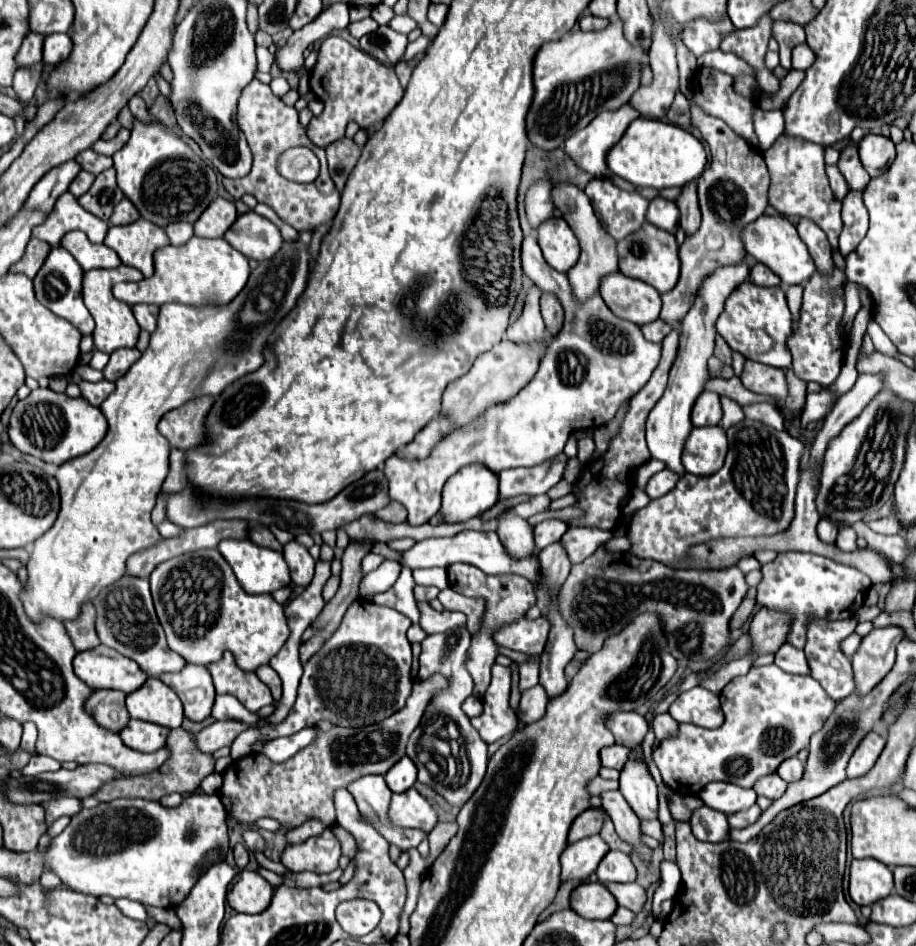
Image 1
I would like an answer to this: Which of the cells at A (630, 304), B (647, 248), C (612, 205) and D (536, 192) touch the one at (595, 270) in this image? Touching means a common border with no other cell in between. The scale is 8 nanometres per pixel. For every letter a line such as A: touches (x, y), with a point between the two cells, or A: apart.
A: touches (603, 276)
B: touches (617, 257)
C: touches (597, 217)
D: touches (551, 196)

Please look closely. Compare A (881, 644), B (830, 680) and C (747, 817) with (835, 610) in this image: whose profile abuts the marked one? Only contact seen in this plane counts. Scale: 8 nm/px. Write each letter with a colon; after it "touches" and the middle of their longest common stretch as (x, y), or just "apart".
A: apart
B: touches (820, 617)
C: apart

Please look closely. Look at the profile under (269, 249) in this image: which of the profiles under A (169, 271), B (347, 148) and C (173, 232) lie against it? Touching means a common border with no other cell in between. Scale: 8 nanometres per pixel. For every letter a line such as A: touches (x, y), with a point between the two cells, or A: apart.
A: touches (235, 248)
B: apart
C: apart

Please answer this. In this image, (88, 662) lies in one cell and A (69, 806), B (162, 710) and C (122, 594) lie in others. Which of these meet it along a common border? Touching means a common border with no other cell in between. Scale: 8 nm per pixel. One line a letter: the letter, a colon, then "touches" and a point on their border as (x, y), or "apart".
A: apart
B: touches (138, 687)
C: touches (126, 657)

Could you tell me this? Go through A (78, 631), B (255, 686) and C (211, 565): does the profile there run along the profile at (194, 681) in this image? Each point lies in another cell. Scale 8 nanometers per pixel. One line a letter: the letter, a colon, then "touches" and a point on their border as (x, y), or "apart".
A: apart
B: touches (212, 680)
C: touches (196, 664)

